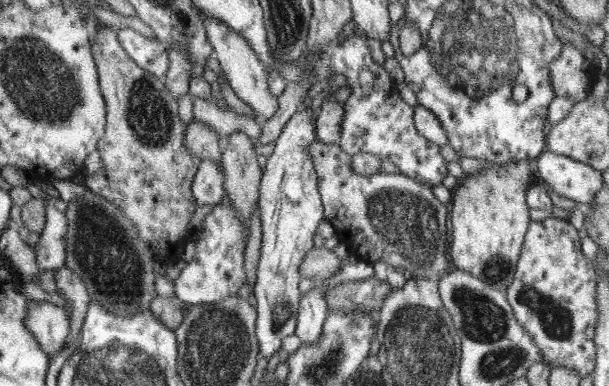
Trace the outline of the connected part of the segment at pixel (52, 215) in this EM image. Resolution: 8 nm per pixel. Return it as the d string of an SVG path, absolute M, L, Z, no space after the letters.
M46 205L46 224L35 245L36 264L39 269L57 271L65 266L65 238L68 230L66 213L59 212L54 205Z

